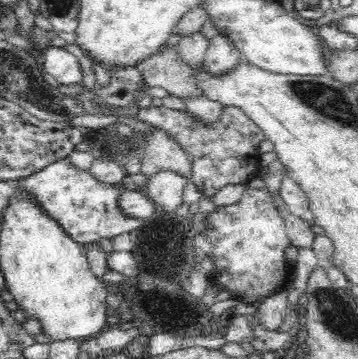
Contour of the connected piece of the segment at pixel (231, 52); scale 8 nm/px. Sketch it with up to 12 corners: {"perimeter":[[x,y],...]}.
{"perimeter":[[218,33],[208,41],[204,64],[211,76],[231,74],[241,52]]}

